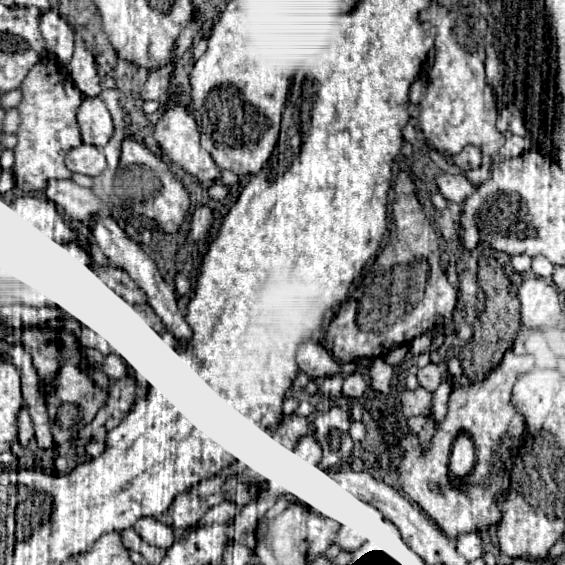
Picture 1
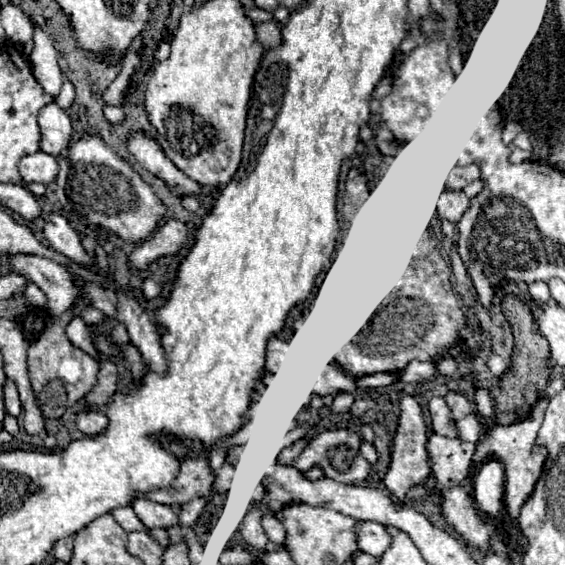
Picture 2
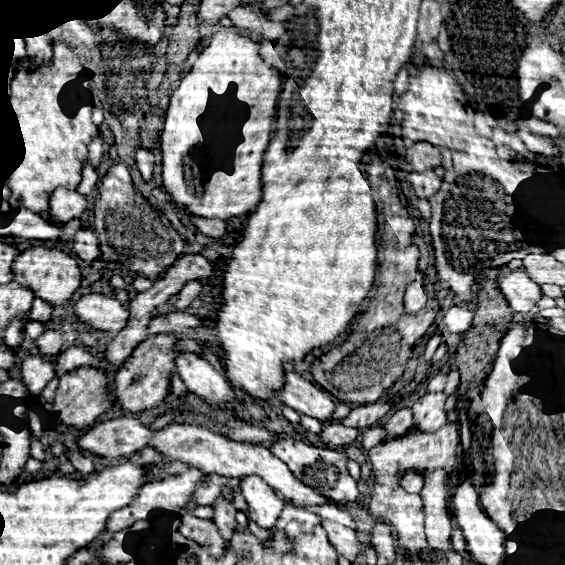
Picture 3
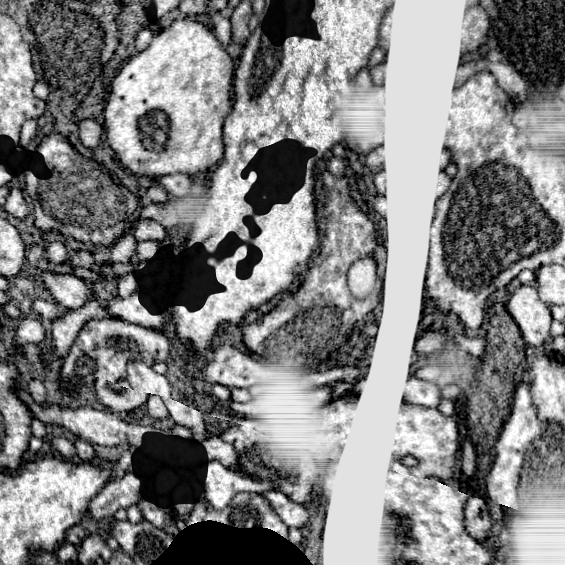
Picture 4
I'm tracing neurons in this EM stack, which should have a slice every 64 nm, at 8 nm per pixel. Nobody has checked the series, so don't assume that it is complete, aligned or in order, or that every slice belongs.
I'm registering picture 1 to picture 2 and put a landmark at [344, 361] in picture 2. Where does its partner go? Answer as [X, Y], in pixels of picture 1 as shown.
[333, 343]

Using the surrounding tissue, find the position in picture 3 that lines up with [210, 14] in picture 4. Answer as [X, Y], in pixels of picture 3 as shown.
[251, 34]

